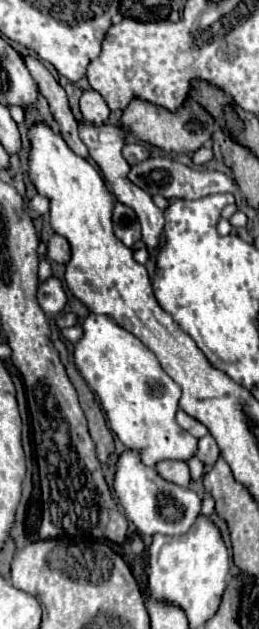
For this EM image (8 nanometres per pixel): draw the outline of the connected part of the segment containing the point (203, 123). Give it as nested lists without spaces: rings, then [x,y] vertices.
[[[135,97],[127,105],[127,109],[123,111],[121,123],[127,125],[141,141],[155,145],[167,153],[193,153],[201,145],[205,145],[205,141],[211,141],[211,135],[217,129],[213,115],[191,97],[187,97],[185,103],[173,113],[165,107],[159,107],[159,105],[145,101],[145,99]]]

